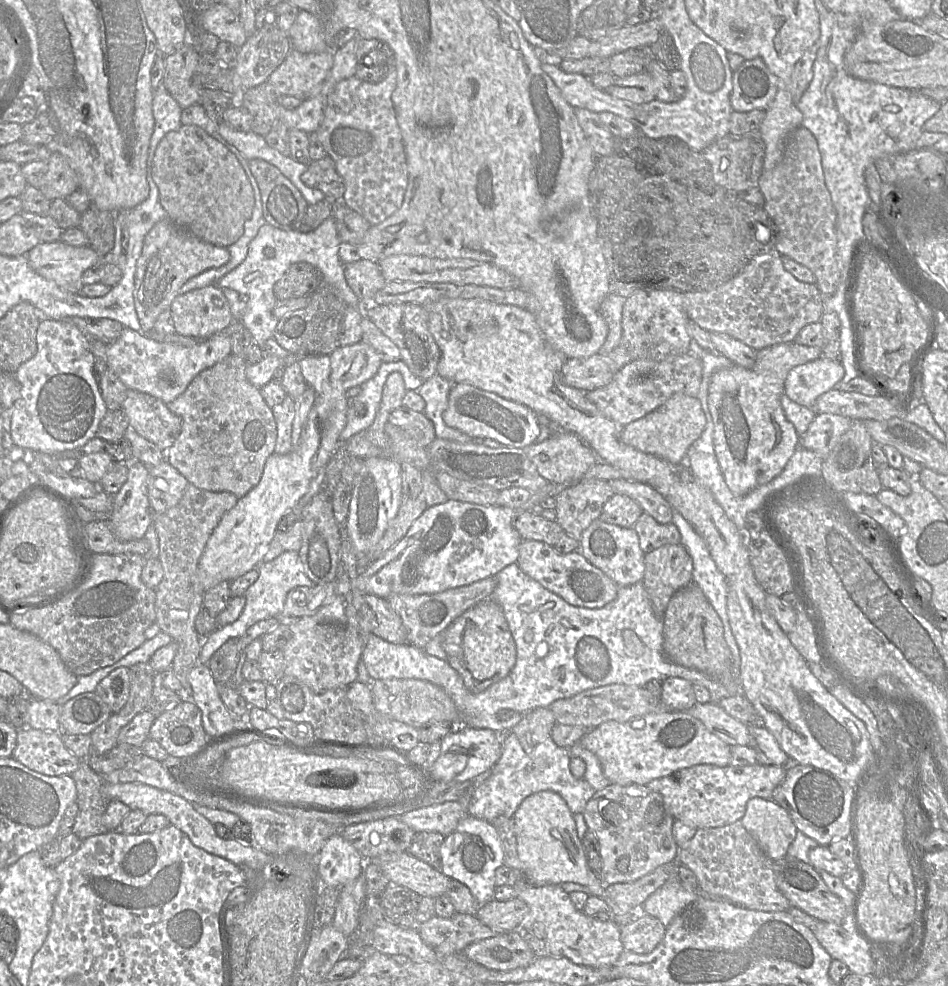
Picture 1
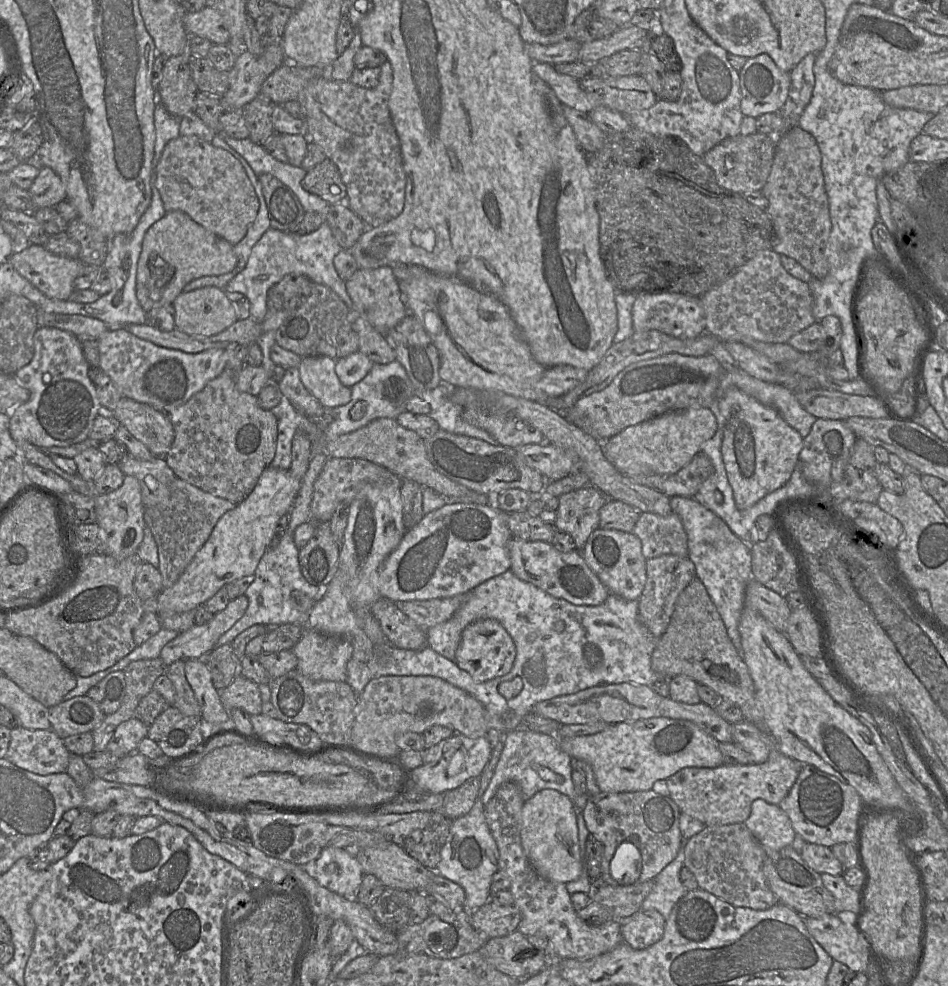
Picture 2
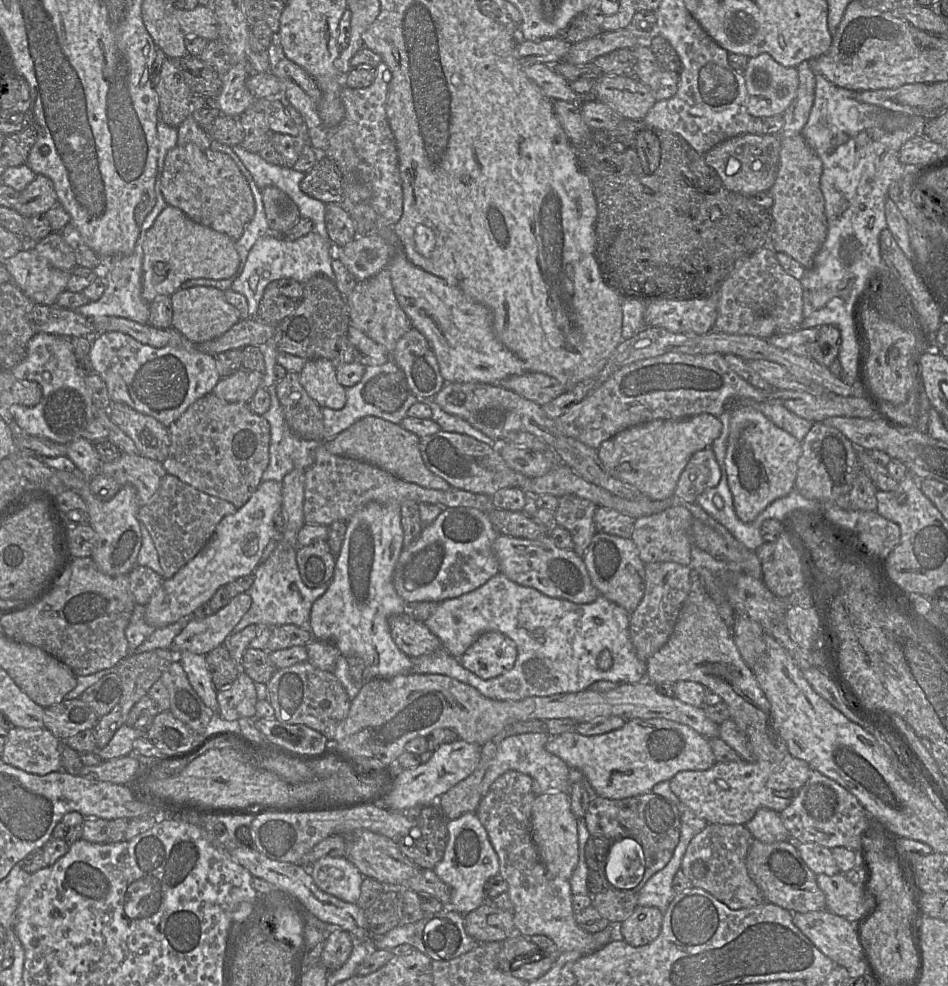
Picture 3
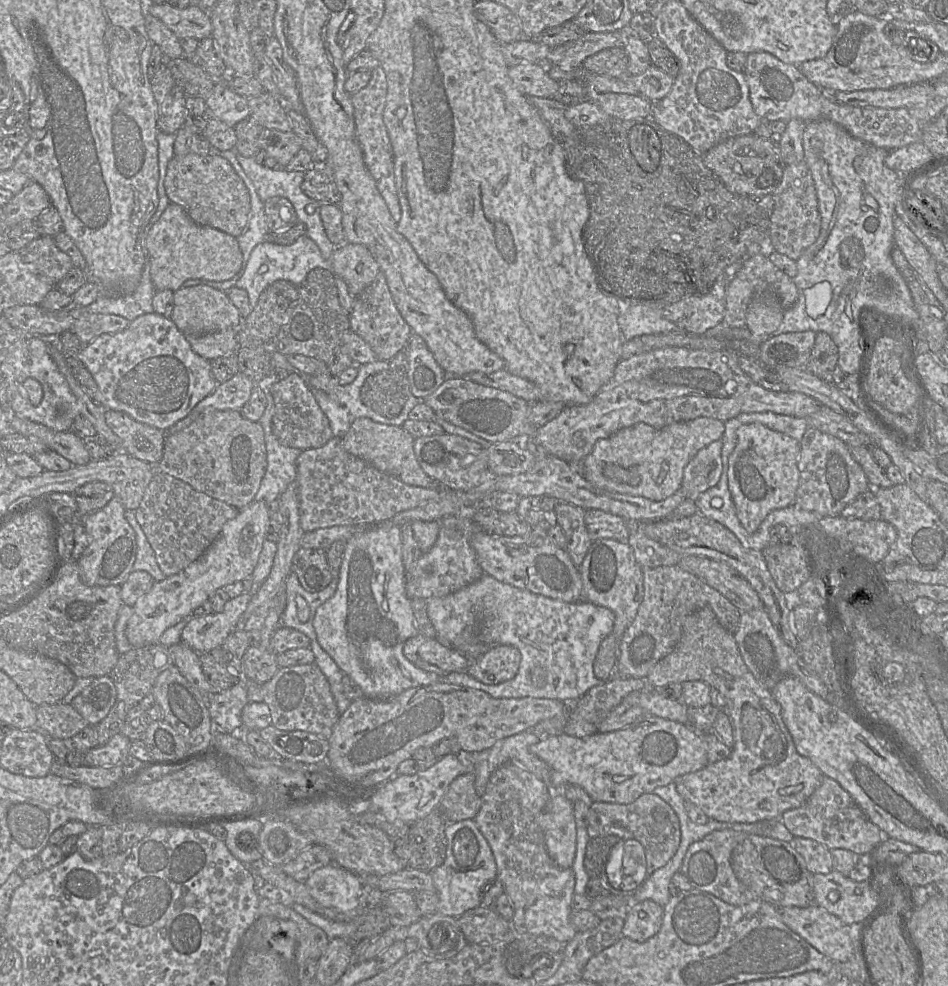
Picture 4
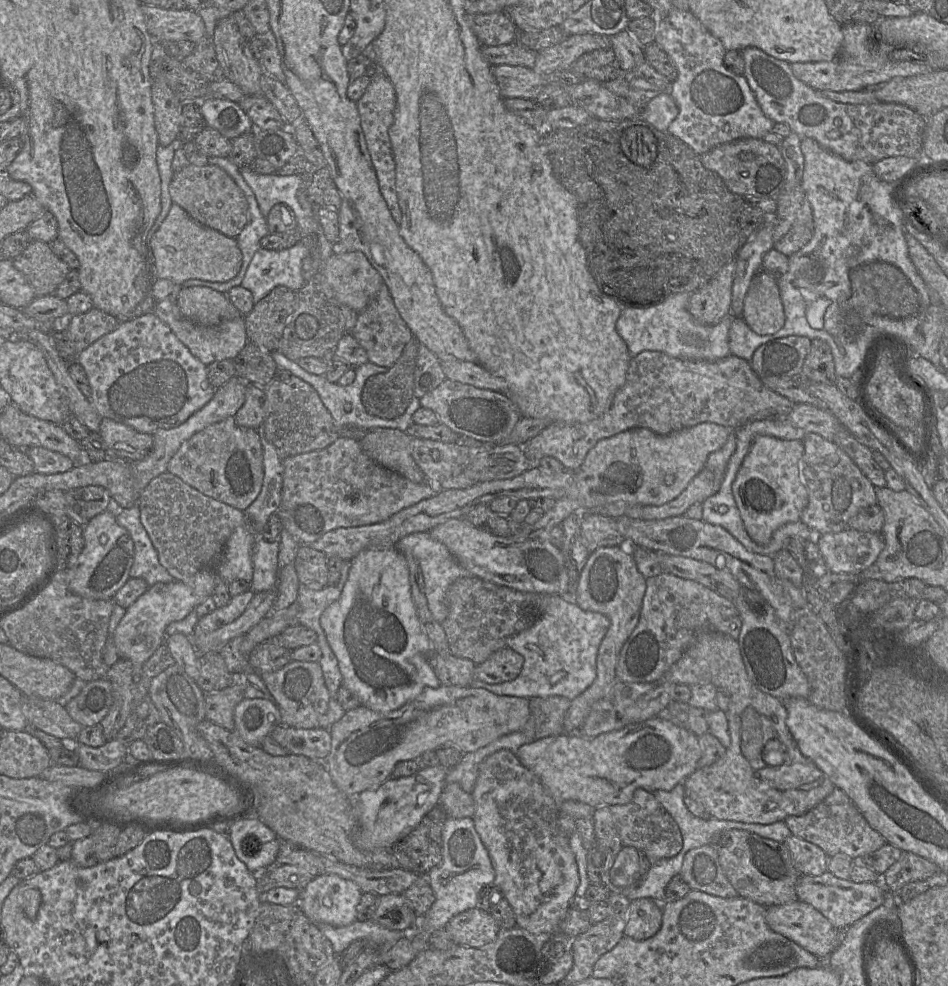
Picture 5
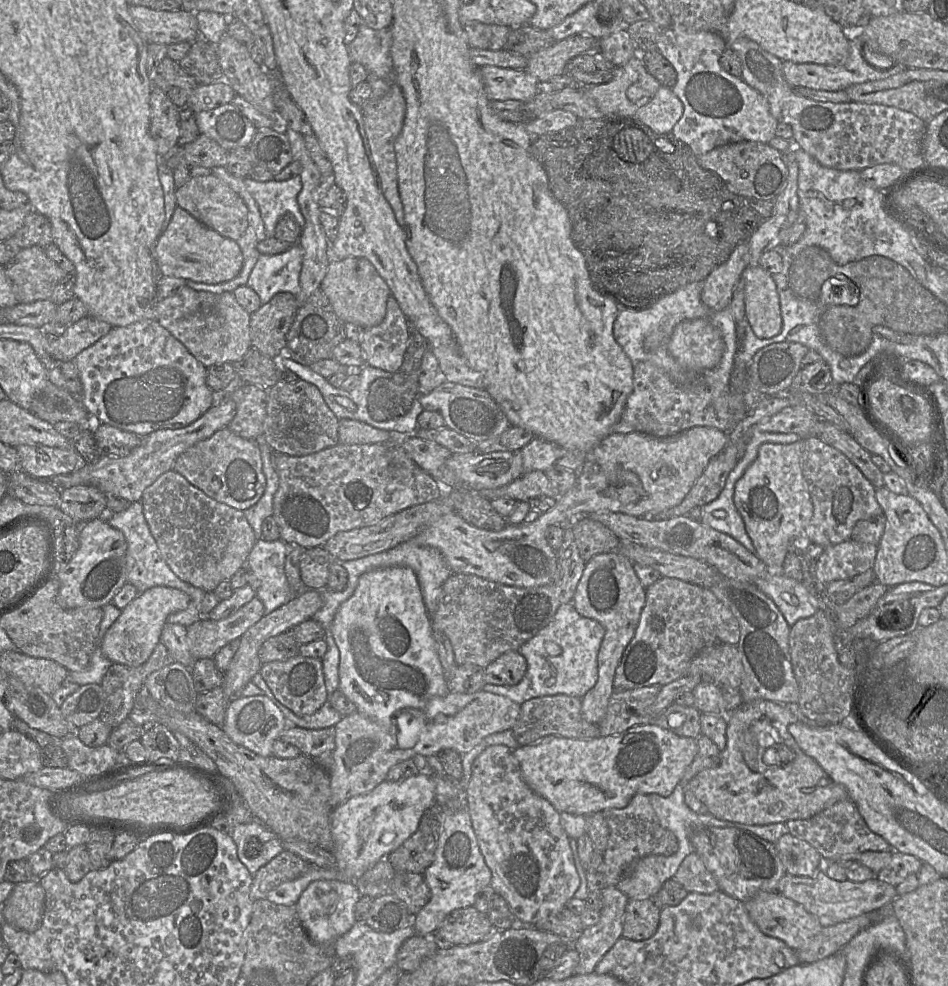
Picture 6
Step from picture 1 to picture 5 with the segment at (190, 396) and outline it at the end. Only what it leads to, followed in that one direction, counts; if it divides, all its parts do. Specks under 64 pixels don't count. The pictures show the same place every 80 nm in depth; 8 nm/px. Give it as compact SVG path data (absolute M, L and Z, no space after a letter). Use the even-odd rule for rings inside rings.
M234 417L211 424L180 445L167 465L167 472L206 496L245 511L259 495L263 484L263 451L259 431L238 426Z

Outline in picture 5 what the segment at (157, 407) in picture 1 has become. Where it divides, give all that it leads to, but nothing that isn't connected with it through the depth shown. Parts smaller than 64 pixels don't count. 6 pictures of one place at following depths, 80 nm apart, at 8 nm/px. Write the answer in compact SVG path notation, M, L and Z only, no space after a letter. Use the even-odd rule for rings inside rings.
M102 418L98 434L103 439L108 456L135 462L144 459L153 447L153 437L116 422Z

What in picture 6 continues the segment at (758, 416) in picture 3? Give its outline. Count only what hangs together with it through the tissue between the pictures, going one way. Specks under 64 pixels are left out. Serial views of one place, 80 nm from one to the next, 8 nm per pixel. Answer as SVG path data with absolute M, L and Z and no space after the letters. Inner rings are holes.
M804 440L791 444L763 443L758 450L757 458L746 469L743 476L736 482L734 504L740 513L756 549L756 555L771 571L780 571L791 543L803 535L813 516L813 503L808 485L803 478L801 457Z

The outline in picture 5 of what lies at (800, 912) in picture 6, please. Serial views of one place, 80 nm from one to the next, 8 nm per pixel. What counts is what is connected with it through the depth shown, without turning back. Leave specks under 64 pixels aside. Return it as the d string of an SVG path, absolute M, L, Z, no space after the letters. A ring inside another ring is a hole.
M800 900L789 904L767 907L765 920L771 930L792 940L820 959L827 959L841 944L843 931L845 931L836 929L822 913L810 904Z

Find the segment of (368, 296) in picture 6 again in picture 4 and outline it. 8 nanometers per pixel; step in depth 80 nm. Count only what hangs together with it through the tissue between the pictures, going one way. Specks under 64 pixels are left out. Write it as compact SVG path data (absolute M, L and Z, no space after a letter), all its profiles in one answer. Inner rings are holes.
M353 243L335 247L330 257L330 268L335 276L346 282L354 297L361 294L380 271L367 247Z

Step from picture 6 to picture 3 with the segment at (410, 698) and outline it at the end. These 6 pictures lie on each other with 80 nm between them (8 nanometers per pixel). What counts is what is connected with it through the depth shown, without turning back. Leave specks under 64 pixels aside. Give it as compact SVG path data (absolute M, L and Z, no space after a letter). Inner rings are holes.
M377 502L366 504L348 520L345 538L340 553L336 556L334 575L327 591L311 608L311 636L313 634L317 640L333 644L346 658L355 656L362 659L365 681L412 673L411 658L397 647L388 625L389 617L408 613L409 605L398 595L393 583L394 569L404 548L403 541L400 505L383 505Z

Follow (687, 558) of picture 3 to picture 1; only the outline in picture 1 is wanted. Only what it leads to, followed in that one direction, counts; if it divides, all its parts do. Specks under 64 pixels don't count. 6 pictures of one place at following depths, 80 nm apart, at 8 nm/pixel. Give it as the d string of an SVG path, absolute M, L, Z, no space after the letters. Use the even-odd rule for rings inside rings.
M643 512L633 529L637 532L639 546L647 554L664 545L681 544L681 535L676 525L658 523L652 516Z

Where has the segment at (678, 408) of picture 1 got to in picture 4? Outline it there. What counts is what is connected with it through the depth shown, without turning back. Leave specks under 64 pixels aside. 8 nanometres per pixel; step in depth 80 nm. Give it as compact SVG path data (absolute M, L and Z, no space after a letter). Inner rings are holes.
M698 417L688 421L669 424L662 428L638 423L622 428L609 437L600 439L593 450L579 464L582 476L596 487L614 493L642 496L662 501L675 494L682 485L684 469L690 460L710 443L721 440L725 423L710 417Z

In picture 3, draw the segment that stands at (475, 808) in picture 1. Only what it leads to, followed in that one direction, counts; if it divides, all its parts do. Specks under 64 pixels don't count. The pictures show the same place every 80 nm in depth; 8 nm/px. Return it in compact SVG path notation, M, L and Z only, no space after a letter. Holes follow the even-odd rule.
M524 733L508 736L497 748L496 755L490 762L481 783L481 797L484 797L492 783L507 771L517 771L529 775L533 780L534 794L564 792L569 794L571 783L569 781L568 765L559 757L545 749L550 736L546 733Z

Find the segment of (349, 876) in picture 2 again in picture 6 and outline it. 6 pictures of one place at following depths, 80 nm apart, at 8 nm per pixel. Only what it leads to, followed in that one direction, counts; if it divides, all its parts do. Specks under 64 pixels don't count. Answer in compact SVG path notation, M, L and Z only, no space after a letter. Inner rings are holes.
M317 880L302 892L295 906L308 936L318 944L332 945L355 924L354 907L360 897L361 894L354 883Z

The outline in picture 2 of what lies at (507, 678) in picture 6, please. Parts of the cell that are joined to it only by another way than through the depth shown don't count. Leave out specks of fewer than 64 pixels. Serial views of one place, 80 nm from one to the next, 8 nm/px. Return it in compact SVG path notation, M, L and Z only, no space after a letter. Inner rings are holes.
M481 619L468 625L462 632L460 644L456 650L455 662L458 667L468 672L476 682L485 682L507 674L516 658L516 646L500 622L494 619Z

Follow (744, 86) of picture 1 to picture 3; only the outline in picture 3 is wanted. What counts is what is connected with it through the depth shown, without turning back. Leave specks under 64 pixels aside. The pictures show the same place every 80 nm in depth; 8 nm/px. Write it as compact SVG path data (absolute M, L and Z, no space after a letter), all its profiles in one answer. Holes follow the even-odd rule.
M768 53L749 58L743 75L747 90L747 110L753 117L782 115L792 102L799 85L797 68L782 66Z

